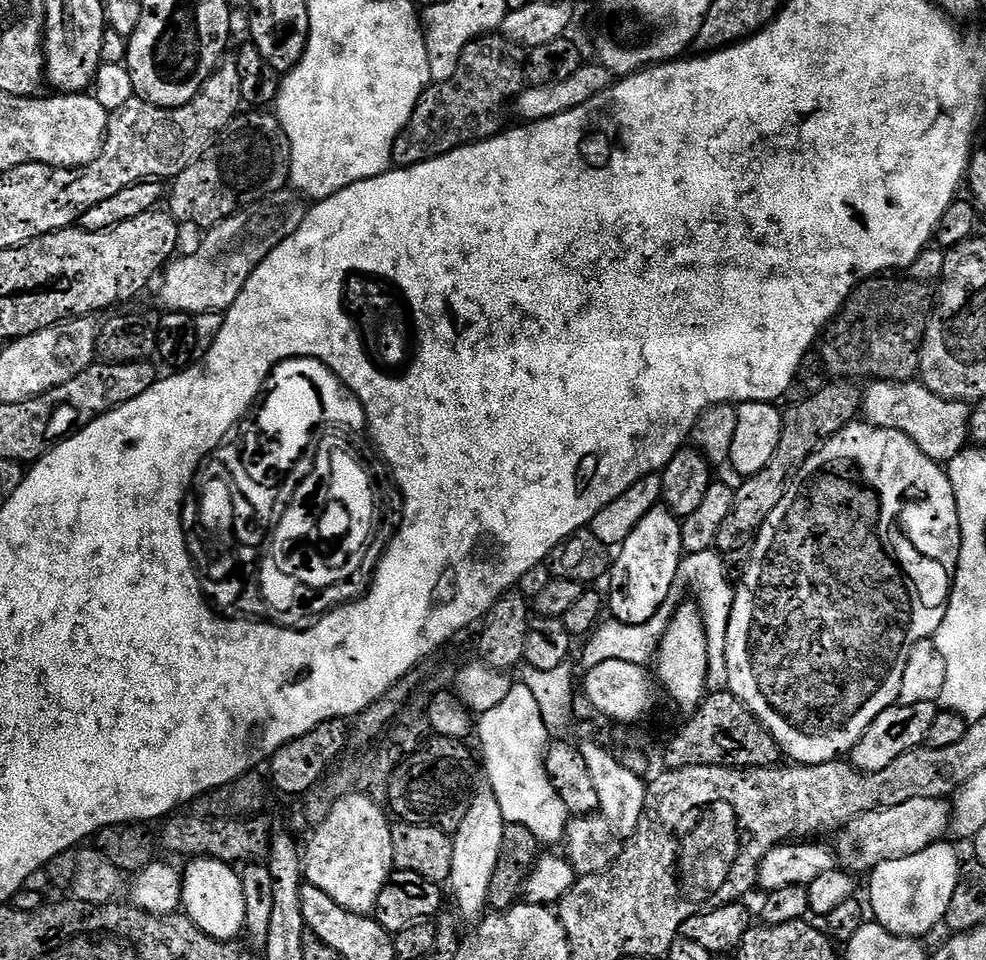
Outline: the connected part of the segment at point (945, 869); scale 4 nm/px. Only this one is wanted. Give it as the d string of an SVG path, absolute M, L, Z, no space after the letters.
M937 842L926 850L915 852L909 856L897 856L879 861L871 869L872 881L868 884L868 900L872 903L871 914L874 920L894 935L924 938L927 932L944 924L944 915L954 898L954 890L960 881L962 860L956 857L956 852L945 842Z

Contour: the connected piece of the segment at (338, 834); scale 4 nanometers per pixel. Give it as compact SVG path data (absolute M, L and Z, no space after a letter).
M343 797L321 824L311 829L308 848L302 852L302 876L318 886L322 894L330 894L347 912L368 914L375 909L382 886L394 871L392 824L387 811L378 812L369 800Z

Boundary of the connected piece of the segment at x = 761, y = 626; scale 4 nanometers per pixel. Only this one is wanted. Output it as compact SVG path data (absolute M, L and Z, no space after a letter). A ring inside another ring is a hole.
M864 423L864 424L847 424L847 425L846 425L846 427L845 427L845 428L844 428L844 429L843 429L843 430L842 430L842 431L841 431L841 432L839 432L839 433L838 433L838 434L834 434L834 435L833 435L833 436L832 436L832 437L831 437L831 438L830 438L830 439L829 439L829 440L825 440L825 441L824 441L824 443L823 443L823 444L821 444L821 445L820 445L820 447L819 447L819 448L817 448L817 449L816 449L816 451L815 451L815 452L813 452L813 454L812 454L812 456L811 456L811 457L810 457L810 458L809 458L809 459L808 459L808 460L807 460L807 461L806 461L806 462L805 462L805 463L804 463L804 465L802 465L802 467L801 467L801 468L800 468L800 469L799 469L799 470L797 470L797 472L796 472L796 474L795 474L795 476L793 476L793 477L792 477L792 479L791 479L791 481L790 481L790 483L789 483L789 486L788 486L788 488L787 488L787 489L786 489L786 491L785 491L785 492L784 492L784 497L783 497L783 498L782 498L782 502L778 502L778 506L774 506L774 510L773 510L773 511L772 511L772 512L771 512L771 514L770 514L770 515L769 515L769 516L768 516L768 517L767 517L767 518L766 518L766 522L765 522L765 523L764 523L764 524L763 524L763 526L761 526L761 527L760 527L760 530L759 530L759 532L757 532L757 533L756 533L756 535L755 535L755 537L754 537L754 543L753 543L753 544L752 544L752 545L751 545L751 548L750 548L750 553L751 553L751 552L752 552L752 557L750 557L750 558L749 558L749 560L746 560L746 566L747 566L747 568L748 568L748 582L747 582L747 590L748 590L748 592L736 592L736 597L735 597L735 598L734 598L734 602L733 602L733 604L732 604L732 613L731 613L731 614L730 614L730 618L729 618L729 624L728 624L728 633L726 633L726 635L725 635L725 656L726 656L726 669L728 669L728 670L729 670L729 684L728 684L728 689L727 689L727 691L729 691L729 692L731 692L731 693L732 693L732 695L733 695L733 696L735 696L735 697L736 697L736 699L737 699L737 700L740 700L740 701L741 701L741 702L742 702L742 703L743 703L743 704L744 704L744 705L745 705L745 706L746 706L746 707L748 707L748 709L749 709L749 711L751 711L751 712L752 712L752 715L753 715L753 716L755 716L755 717L756 717L756 719L757 719L757 720L759 720L759 722L760 722L760 725L762 725L762 727L764 727L764 730L765 730L765 732L767 732L767 733L768 733L768 735L769 735L769 737L771 737L771 739L772 739L772 740L773 740L773 741L775 741L775 743L776 743L776 740L777 740L777 742L778 742L778 743L780 743L780 748L781 748L781 750L782 750L782 751L784 751L784 752L785 752L785 754L786 754L786 755L788 755L788 756L789 756L789 758L790 758L790 759L792 759L792 760L789 760L789 761L792 761L792 762L795 762L795 763L796 763L796 764L797 764L797 765L802 765L802 764L825 764L825 763L826 763L826 762L830 762L830 761L831 761L831 760L835 760L835 759L837 759L837 758L840 758L840 757L843 757L843 756L844 756L844 755L845 755L845 754L848 754L848 753L851 753L851 751L852 751L852 747L854 747L854 745L855 745L855 744L856 744L856 743L858 743L858 742L859 742L859 741L860 741L860 739L861 739L861 738L862 738L862 734L863 734L863 733L864 733L864 732L865 732L865 731L866 731L866 730L867 730L867 729L868 729L868 728L867 728L867 726L865 726L865 725L864 725L864 724L862 724L862 714L868 714L868 712L860 712L860 710L856 710L856 708L858 708L858 706L860 706L860 704L862 704L862 702L864 702L864 698L866 698L866 696L868 696L868 694L870 694L870 692L876 692L876 694L878 694L878 688L880 688L880 690L886 690L886 692L890 692L890 694L892 694L892 697L893 697L893 698L895 698L895 700L897 700L897 701L899 701L899 699L900 699L900 691L898 691L898 690L897 690L897 689L896 689L896 688L894 688L894 682L902 682L902 680L882 680L882 674L894 674L894 672L898 672L898 670L894 670L894 666L896 666L896 660L908 660L908 652L909 652L909 651L910 651L910 650L911 650L911 649L912 649L912 647L913 647L913 646L914 646L914 645L915 645L915 644L917 644L917 643L918 643L918 641L919 641L919 640L927 640L927 639L929 639L929 637L931 637L931 636L932 636L932 635L933 635L933 633L935 633L935 631L936 631L936 625L937 625L937 624L940 624L940 623L941 623L941 622L942 622L942 618L943 618L943 617L944 617L944 605L945 605L945 604L947 604L947 603L948 603L948 593L949 593L949 591L950 591L950 589L951 589L951 586L952 586L952 577L953 577L953 573L952 573L952 572L951 572L951 571L950 571L950 569L951 569L951 568L952 568L952 567L953 567L953 565L955 565L955 563L956 563L956 555L958 555L958 554L959 554L959 552L960 552L960 511L959 511L959 510L958 510L958 506L957 506L957 505L956 505L956 495L955 495L955 494L954 494L954 486L953 486L953 485L952 485L952 483L951 483L951 482L950 482L950 478L949 478L949 477L948 477L948 473L947 473L947 471L945 471L945 469L944 469L944 468L943 468L943 467L941 467L941 465L940 465L940 464L939 464L939 463L937 463L937 461L935 461L935 460L932 460L932 459L931 459L931 458L929 458L929 457L928 457L928 456L927 456L927 455L926 455L926 454L922 454L922 450L918 450L918 446L917 446L917 445L916 445L916 444L915 444L915 443L914 443L914 442L913 442L913 440L911 440L911 439L910 439L910 438L909 438L909 437L908 437L908 436L907 436L907 435L906 435L906 434L905 434L905 433L904 433L904 432L899 432L899 431L898 431L898 430L894 430L894 429L893 429L893 428L878 428L878 427L876 427L876 425L874 425L874 424L870 424L870 423ZM806 538L846 538L846 544L848 544L848 550L876 550L876 552L852 552L852 554L850 554L850 552L848 552L848 556L850 556L850 558L852 558L852 560L848 560L848 564L852 564L852 584L836 584L836 582L834 582L834 578L832 578L832 576L838 576L838 574L834 574L834 570L836 570L836 558L840 558L840 556L844 556L844 552L836 552L836 550L834 550L834 546L832 546L832 550L830 550L830 548L828 548L828 550L826 550L826 548L824 548L824 550L818 550L818 552L814 552L814 550L812 550L812 554L810 554L810 550L808 550L808 552L804 552L804 556L802 556L802 558L798 558L798 548L806 548ZM744 596L748 596L748 612L744 612Z

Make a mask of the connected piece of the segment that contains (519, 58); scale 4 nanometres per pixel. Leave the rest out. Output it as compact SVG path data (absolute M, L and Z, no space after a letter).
M483 35L472 40L464 48L461 58L455 61L456 73L449 80L433 83L422 94L406 129L407 135L416 136L425 124L433 128L432 156L444 156L455 148L489 140L501 131L504 107L524 91L526 81L524 66L526 52L519 44L511 44L506 37Z

